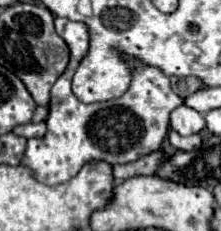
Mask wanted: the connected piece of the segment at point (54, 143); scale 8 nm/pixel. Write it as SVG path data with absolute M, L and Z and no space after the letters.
M57 16L55 28L57 34L67 42L71 60L65 72L57 78L57 82L51 88L47 134L43 138L27 140L21 164L29 166L39 182L51 186L71 180L85 162L105 160L113 166L127 164L161 148L161 142L169 132L169 114L183 104L183 98L179 98L171 90L169 78L159 68L141 66L139 62L135 62L137 72L131 80L129 90L121 98L111 100L111 106L89 106L77 100L71 92L71 78L81 58L87 54L89 46L87 26Z

